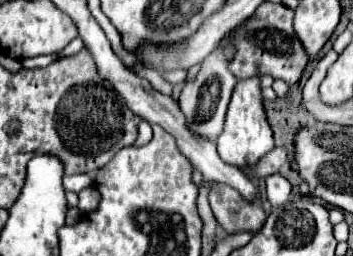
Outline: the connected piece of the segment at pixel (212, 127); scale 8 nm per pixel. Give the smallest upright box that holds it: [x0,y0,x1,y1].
[179,43,237,139]

